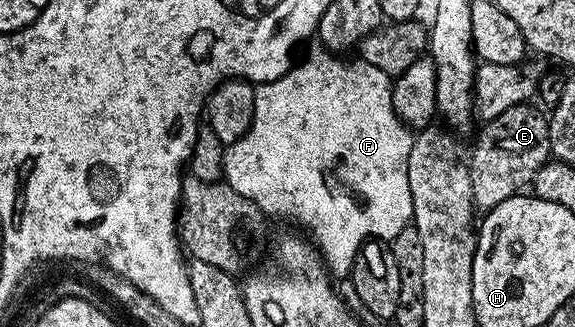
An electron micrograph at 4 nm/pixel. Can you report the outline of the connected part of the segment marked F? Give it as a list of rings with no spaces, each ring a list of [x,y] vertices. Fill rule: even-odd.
[[[314,45],[305,60],[290,67],[289,72],[270,83],[258,83],[255,87],[255,117],[251,121],[251,129],[239,141],[228,144],[225,148],[224,182],[229,184],[235,193],[243,193],[260,209],[262,216],[278,215],[281,219],[290,219],[301,227],[310,231],[312,242],[321,253],[325,266],[331,272],[332,278],[348,280],[353,273],[353,262],[357,250],[367,239],[392,241],[396,235],[403,233],[403,229],[413,221],[413,206],[411,205],[411,185],[407,181],[407,157],[411,153],[414,132],[401,122],[395,113],[393,104],[393,79],[383,69],[375,69],[375,65],[354,61],[344,63],[344,58],[334,52],[326,51],[320,45]]]

